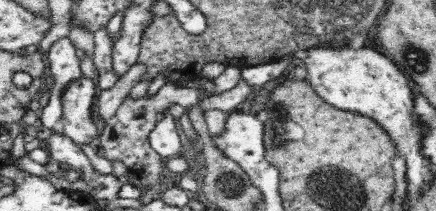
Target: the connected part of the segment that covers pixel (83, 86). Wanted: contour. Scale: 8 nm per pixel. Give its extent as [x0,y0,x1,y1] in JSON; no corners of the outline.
[61,75,97,143]

